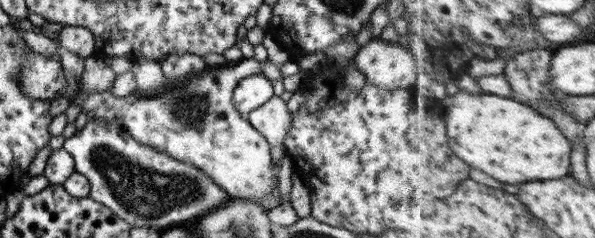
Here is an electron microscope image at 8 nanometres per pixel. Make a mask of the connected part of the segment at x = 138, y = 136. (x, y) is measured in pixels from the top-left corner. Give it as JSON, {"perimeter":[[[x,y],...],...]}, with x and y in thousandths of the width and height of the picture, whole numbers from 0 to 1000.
{"perimeter":[[[44,206],[34,269],[30,353],[40,403],[61,420],[84,424],[104,403],[116,437],[131,433],[136,466],[146,462],[146,504],[166,496],[197,521],[234,609],[341,718],[388,832],[432,849],[452,828],[461,794],[467,798],[466,735],[452,651],[454,613],[422,534],[415,496],[398,475],[390,437],[390,382],[403,332],[439,311],[439,269],[425,244],[405,248],[398,265],[351,282],[311,340],[281,345],[272,382],[252,408],[222,387],[207,412],[193,412],[185,374],[173,391],[141,391],[133,357],[123,395],[114,395],[108,382],[109,336],[101,269]]]}

